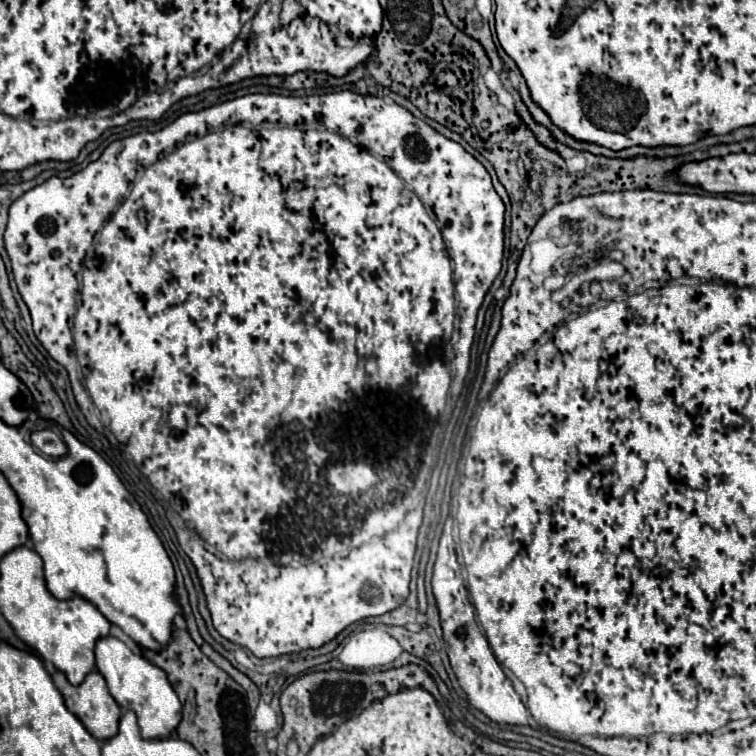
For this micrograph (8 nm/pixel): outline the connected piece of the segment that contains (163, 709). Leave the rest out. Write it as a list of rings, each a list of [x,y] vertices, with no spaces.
[[[106,636],[100,638],[96,644],[96,670],[104,676],[108,690],[118,706],[134,710],[138,716],[138,726],[142,730],[144,740],[156,740],[156,738],[168,738],[182,720],[182,704],[178,702],[176,692],[172,690],[166,672],[150,664],[146,658],[136,656],[130,652],[130,648],[114,638]]]

